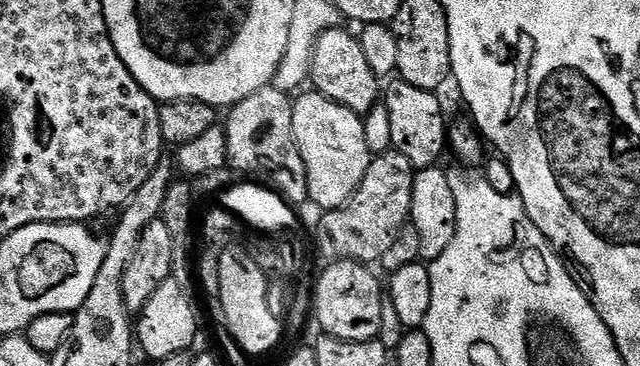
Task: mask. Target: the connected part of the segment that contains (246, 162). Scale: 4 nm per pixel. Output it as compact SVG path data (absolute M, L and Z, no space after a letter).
M268 86L249 94L241 103L230 109L231 117L225 121L227 130L227 159L230 167L239 172L260 172L263 176L287 176L287 192L285 196L292 205L306 205L307 199L307 175L305 174L305 162L301 162L301 154L297 150L297 142L293 138L293 110L292 97L282 92L280 88Z

